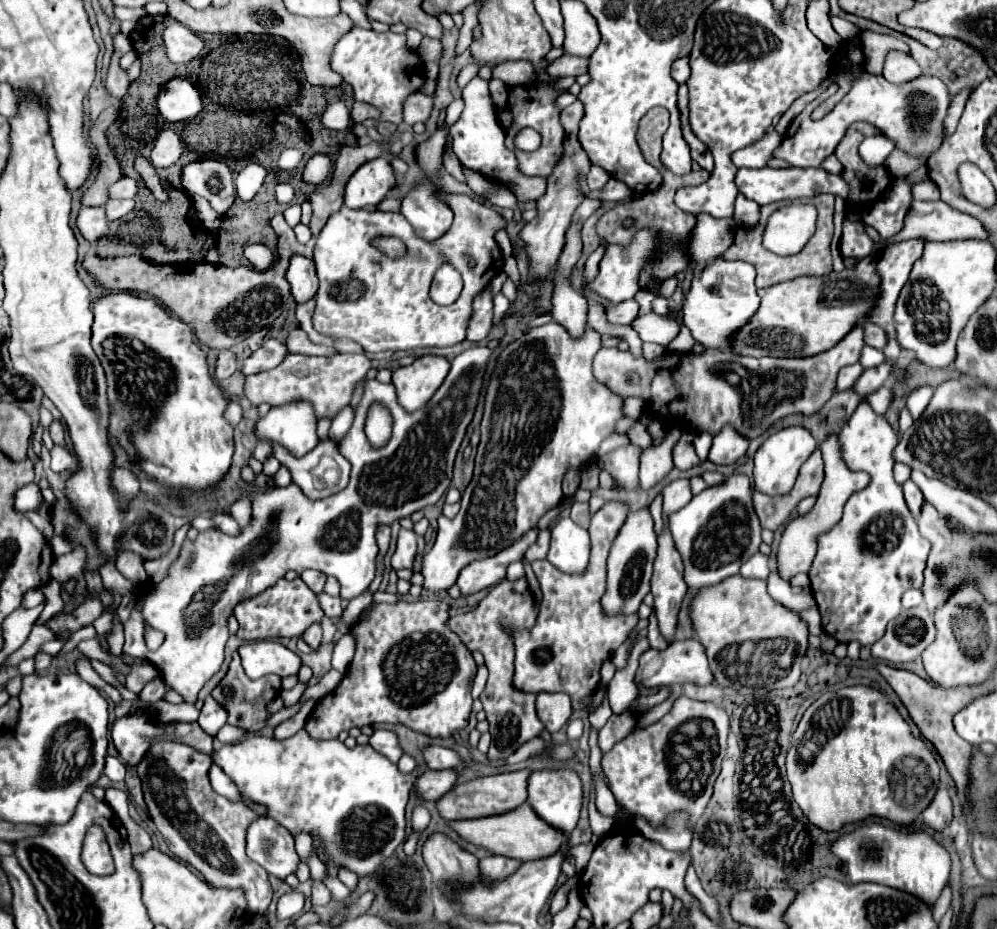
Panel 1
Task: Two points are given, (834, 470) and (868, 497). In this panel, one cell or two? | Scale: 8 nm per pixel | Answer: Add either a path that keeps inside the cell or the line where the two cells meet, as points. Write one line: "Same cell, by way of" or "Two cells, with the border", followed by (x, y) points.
Two cells, with the border (845, 504), (853, 495), (853, 492), (866, 488), (866, 485), (870, 482), (870, 476), (866, 475), (866, 473), (856, 473), (846, 469), (840, 452)

